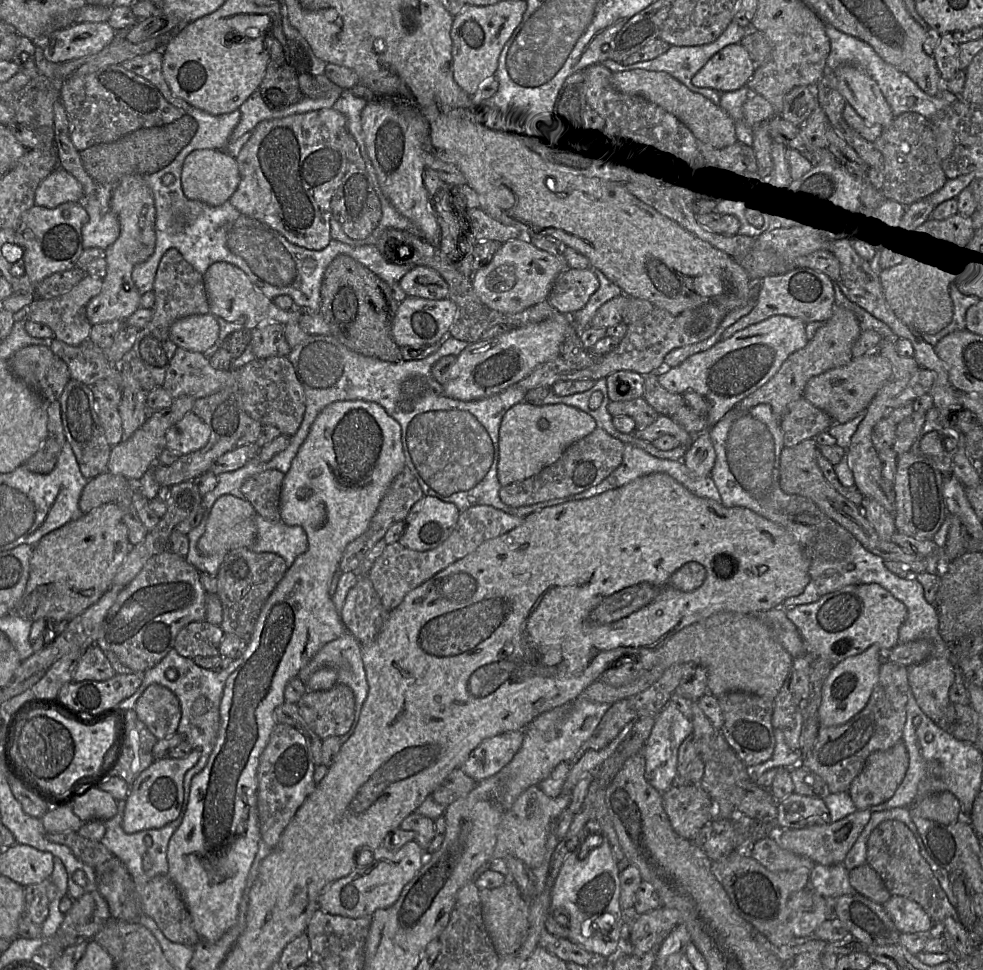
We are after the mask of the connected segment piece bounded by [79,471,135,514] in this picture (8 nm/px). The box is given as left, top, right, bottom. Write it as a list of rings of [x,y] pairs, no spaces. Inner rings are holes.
[[[106,471],[88,481],[80,499],[79,508],[86,514],[92,509],[107,503],[115,503],[117,498],[135,484],[121,475]]]

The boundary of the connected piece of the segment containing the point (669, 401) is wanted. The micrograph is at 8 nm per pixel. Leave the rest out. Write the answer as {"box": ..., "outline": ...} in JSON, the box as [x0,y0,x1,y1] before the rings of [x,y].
{"box":[643,372,686,416],"outline":[[[656,372],[644,376],[643,398],[659,415],[665,416],[672,416],[686,405],[682,394],[669,392],[659,384]]]}

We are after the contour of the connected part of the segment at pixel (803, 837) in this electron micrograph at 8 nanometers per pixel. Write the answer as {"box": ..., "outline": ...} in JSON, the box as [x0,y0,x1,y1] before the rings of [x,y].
{"box":[768,809,871,866],"outline":[[[868,809],[857,810],[836,822],[813,825],[801,829],[775,829],[768,836],[773,837],[781,848],[807,857],[815,864],[825,866],[840,864],[844,862],[848,852],[869,822],[871,814]]]}

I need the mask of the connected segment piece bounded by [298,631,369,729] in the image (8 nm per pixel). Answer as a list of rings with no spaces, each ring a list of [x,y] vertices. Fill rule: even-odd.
[[[349,631],[324,645],[301,669],[298,677],[306,684],[317,670],[331,667],[337,671],[337,683],[348,685],[355,697],[353,725],[358,723],[362,705],[368,695],[369,686],[362,656],[362,645]]]

